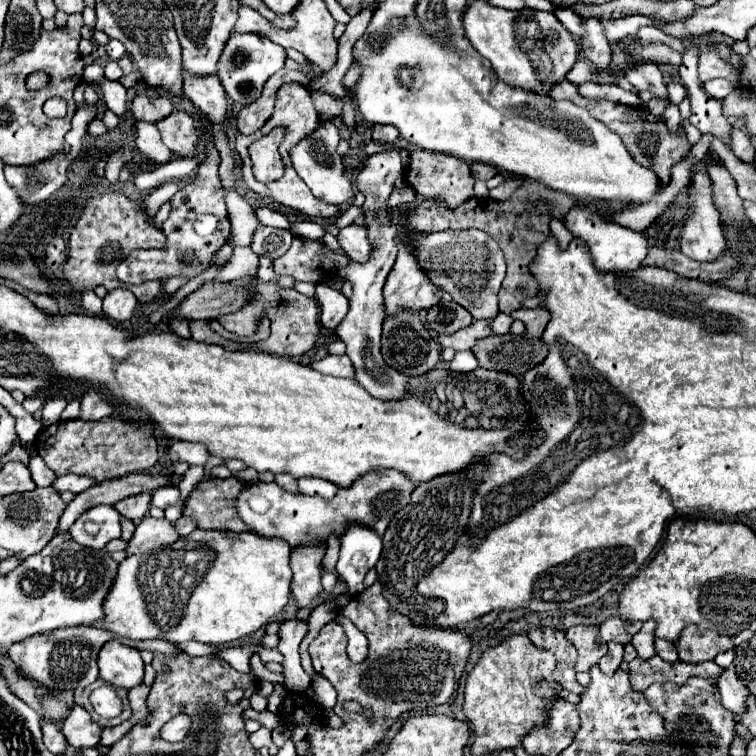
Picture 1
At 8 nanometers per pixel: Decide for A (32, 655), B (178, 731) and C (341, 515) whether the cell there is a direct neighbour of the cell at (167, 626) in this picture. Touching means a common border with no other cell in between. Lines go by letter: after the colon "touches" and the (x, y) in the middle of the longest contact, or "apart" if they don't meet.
A: touches (108, 630)
B: apart
C: touches (274, 537)

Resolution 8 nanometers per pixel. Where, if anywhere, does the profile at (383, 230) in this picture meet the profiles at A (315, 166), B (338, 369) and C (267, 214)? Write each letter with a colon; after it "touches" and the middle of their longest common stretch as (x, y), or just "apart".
A: touches (354, 185)
B: touches (351, 363)
C: apart

